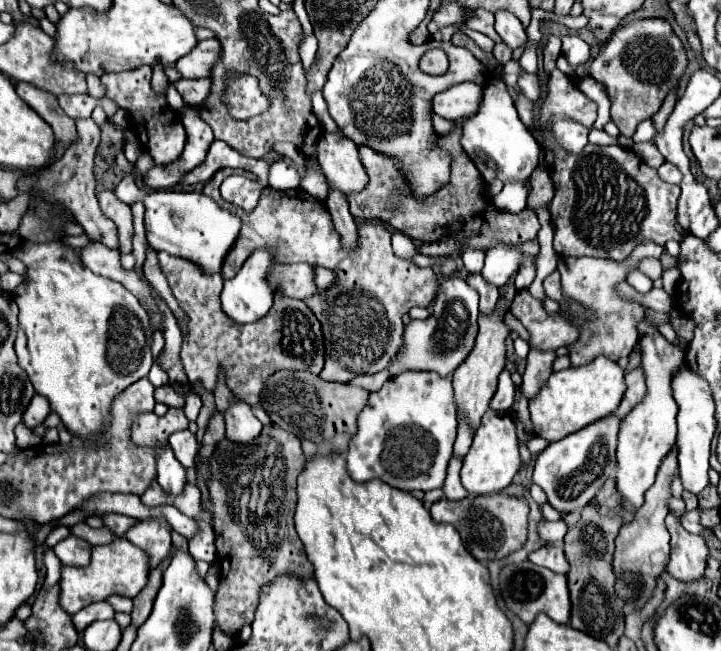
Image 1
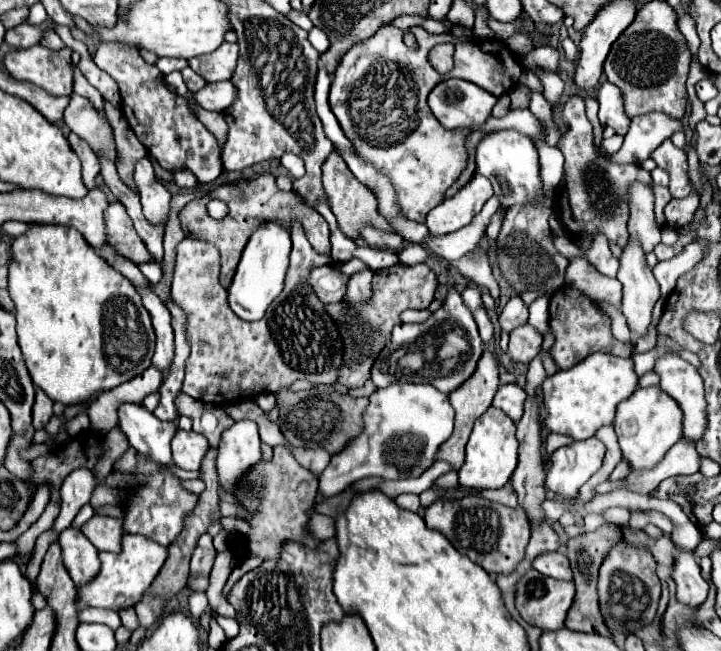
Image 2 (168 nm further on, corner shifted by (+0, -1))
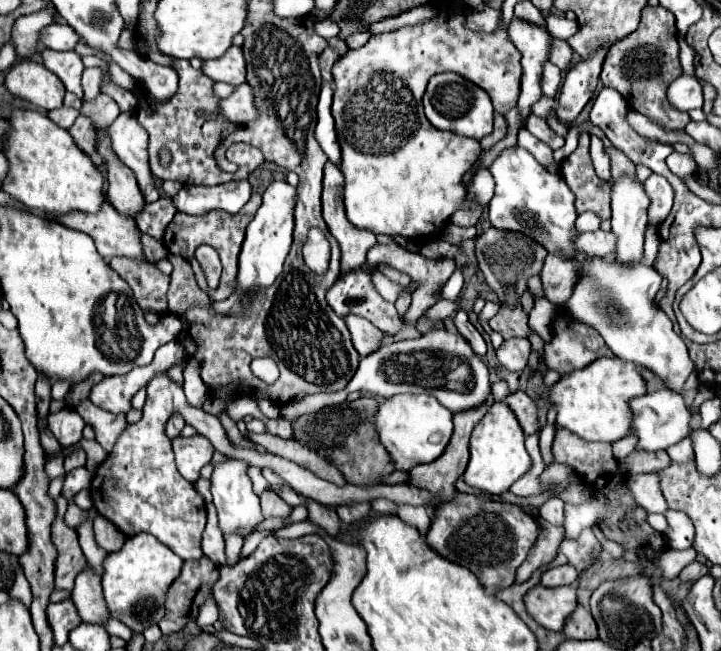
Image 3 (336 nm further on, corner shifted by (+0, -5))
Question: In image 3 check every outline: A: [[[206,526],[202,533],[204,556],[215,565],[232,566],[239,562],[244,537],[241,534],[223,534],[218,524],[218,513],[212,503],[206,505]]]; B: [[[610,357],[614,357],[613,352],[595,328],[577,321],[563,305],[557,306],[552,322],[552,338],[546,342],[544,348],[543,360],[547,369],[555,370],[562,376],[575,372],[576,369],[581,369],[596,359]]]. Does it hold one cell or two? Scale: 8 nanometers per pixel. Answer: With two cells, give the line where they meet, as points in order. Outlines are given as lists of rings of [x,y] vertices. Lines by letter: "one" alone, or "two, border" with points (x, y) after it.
A: two, border (224, 534), (224, 550), (228, 565)
B: one

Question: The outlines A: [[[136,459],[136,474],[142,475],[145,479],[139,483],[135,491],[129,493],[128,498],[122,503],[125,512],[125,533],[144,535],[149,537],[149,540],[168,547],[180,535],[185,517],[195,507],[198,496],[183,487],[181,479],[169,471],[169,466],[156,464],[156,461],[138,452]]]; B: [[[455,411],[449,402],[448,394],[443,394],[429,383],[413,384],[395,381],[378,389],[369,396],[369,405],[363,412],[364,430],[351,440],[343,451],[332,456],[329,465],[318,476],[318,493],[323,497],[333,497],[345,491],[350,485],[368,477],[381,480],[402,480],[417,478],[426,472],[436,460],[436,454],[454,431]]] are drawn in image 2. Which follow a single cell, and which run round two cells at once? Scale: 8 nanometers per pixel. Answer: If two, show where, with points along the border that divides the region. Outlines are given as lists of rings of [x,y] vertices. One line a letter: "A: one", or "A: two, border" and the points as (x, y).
A: one
B: one

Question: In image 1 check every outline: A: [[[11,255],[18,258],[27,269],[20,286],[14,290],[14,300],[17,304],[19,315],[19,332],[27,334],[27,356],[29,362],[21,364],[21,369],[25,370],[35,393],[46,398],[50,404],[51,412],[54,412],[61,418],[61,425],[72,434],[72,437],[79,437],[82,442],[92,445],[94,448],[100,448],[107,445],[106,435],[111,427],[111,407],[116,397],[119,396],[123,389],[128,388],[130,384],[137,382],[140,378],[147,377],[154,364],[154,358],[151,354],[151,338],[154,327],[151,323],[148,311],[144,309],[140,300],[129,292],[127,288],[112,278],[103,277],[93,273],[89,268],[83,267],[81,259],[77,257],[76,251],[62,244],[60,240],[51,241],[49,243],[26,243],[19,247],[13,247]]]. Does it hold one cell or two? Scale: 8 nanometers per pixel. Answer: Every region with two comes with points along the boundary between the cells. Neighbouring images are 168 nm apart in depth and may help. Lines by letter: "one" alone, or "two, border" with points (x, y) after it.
A: one

